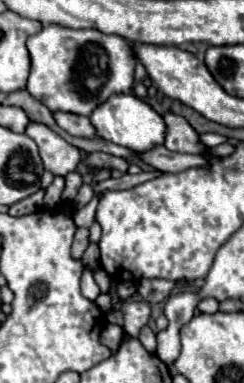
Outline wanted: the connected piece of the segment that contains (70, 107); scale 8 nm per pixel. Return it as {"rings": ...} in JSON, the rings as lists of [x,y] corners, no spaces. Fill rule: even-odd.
{"rings":[[[58,24],[44,26],[38,34],[30,36],[28,42],[28,52],[32,58],[32,68],[30,68],[30,78],[26,90],[40,100],[44,106],[48,106],[52,112],[64,110],[64,112],[74,112],[74,114],[84,114],[90,116],[90,112],[102,104],[108,96],[112,94],[128,94],[132,92],[132,82],[134,82],[134,48],[132,42],[128,42],[122,36],[108,36],[98,30],[74,30],[74,28],[62,28]],[[80,52],[88,52],[90,58],[100,58],[100,68],[102,68],[102,84],[88,96],[80,94],[80,76],[74,70],[80,60]]]}

